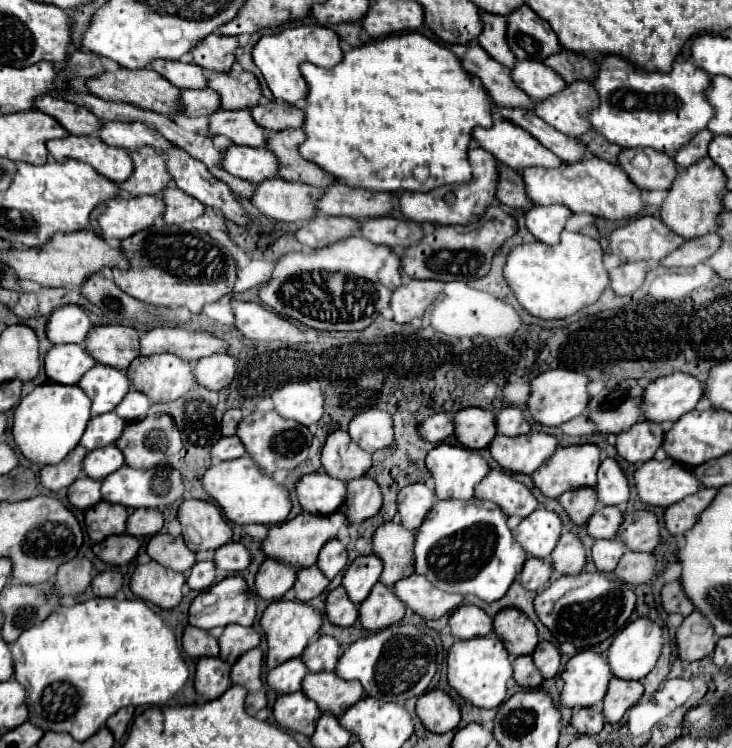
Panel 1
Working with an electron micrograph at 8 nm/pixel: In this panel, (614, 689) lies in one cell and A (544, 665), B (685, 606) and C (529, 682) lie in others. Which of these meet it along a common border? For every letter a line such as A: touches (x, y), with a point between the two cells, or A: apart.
A: apart
B: apart
C: apart

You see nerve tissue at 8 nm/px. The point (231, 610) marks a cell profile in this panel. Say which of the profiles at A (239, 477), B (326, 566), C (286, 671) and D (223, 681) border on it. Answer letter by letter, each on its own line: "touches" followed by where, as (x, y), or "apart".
A: apart
B: apart
C: apart
D: apart

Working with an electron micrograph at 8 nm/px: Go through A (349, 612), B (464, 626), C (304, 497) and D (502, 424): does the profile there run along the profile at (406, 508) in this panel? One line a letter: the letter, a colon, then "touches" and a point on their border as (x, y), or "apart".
A: apart
B: apart
C: apart
D: apart

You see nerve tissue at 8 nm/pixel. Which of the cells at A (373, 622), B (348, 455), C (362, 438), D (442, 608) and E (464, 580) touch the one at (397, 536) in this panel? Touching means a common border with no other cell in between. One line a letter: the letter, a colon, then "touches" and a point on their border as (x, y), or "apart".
A: touches (384, 584)
B: apart
C: apart
D: touches (401, 579)
E: touches (413, 552)

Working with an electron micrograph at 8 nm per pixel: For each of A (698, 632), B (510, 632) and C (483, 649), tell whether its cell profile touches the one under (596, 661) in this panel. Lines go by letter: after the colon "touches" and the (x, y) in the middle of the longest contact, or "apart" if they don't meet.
A: apart
B: apart
C: apart

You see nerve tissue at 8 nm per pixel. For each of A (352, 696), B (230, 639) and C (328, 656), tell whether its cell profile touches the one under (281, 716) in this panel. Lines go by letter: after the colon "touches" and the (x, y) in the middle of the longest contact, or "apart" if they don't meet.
A: touches (312, 700)
B: apart
C: apart

